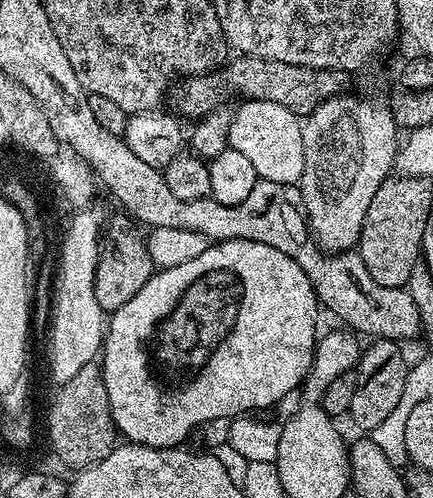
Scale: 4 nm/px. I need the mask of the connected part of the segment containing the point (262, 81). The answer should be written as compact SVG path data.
M236 56L231 60L225 61L223 66L213 70L211 74L195 74L194 77L187 78L179 84L173 85L170 90L170 102L172 98L173 106L171 109L181 119L192 118L191 120L199 120L228 104L224 102L230 101L231 98L236 98L235 100L246 99L282 104L282 108L290 108L290 112L294 112L298 116L307 116L313 114L326 100L341 97L347 91L344 89L348 86L348 78L350 78L350 74L347 70L315 70L305 66L282 64L278 60Z

